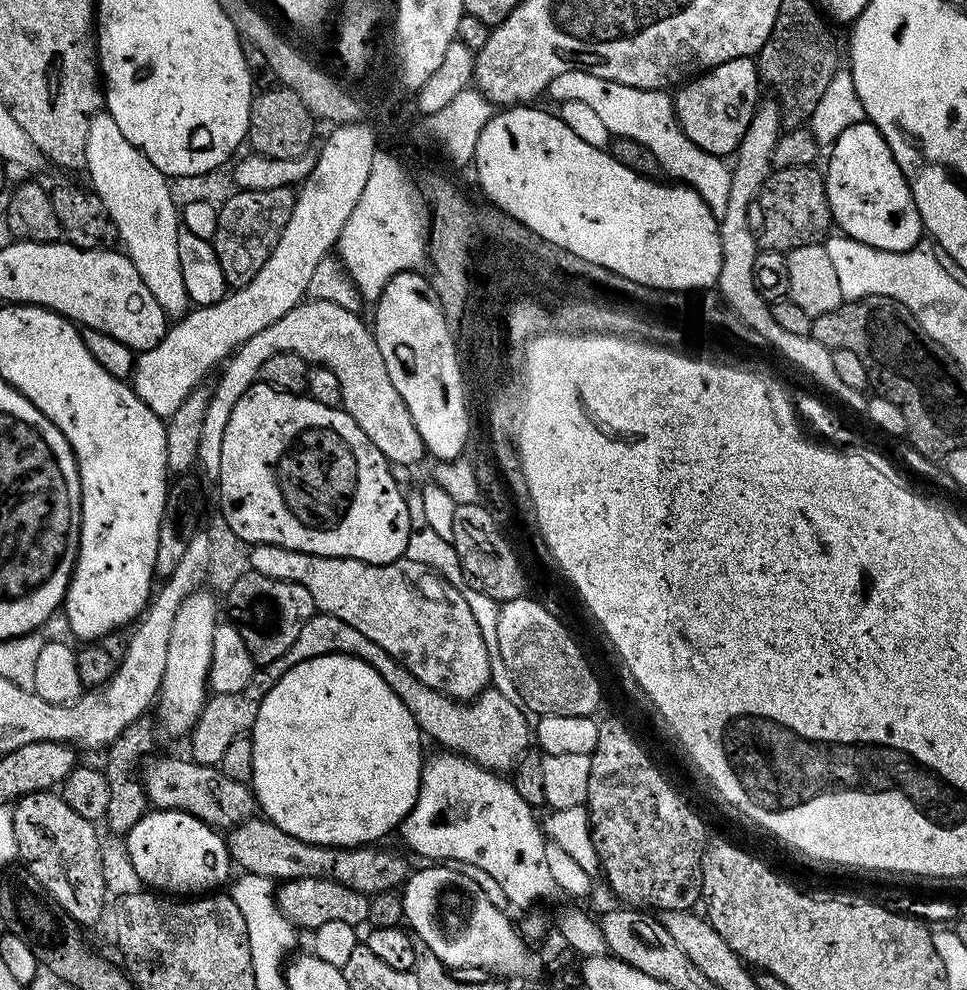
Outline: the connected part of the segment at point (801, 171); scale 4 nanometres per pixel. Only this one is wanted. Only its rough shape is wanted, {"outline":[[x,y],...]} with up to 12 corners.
{"outline":[[776,168],[757,225],[784,228],[785,249],[833,227],[824,176]]}

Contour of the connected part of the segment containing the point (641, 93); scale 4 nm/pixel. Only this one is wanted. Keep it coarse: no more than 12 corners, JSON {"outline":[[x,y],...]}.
{"outline":[[589,72],[547,95],[586,102],[613,137],[642,142],[711,212],[730,198],[729,165],[680,128],[667,91]]}

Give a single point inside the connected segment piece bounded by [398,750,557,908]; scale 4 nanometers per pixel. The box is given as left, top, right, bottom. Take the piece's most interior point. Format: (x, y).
(464, 813)

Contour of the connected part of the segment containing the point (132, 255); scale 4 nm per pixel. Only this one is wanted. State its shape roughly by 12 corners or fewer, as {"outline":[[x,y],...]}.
{"outline":[[106,110],[88,119],[91,191],[165,317],[189,311],[178,204]]}

